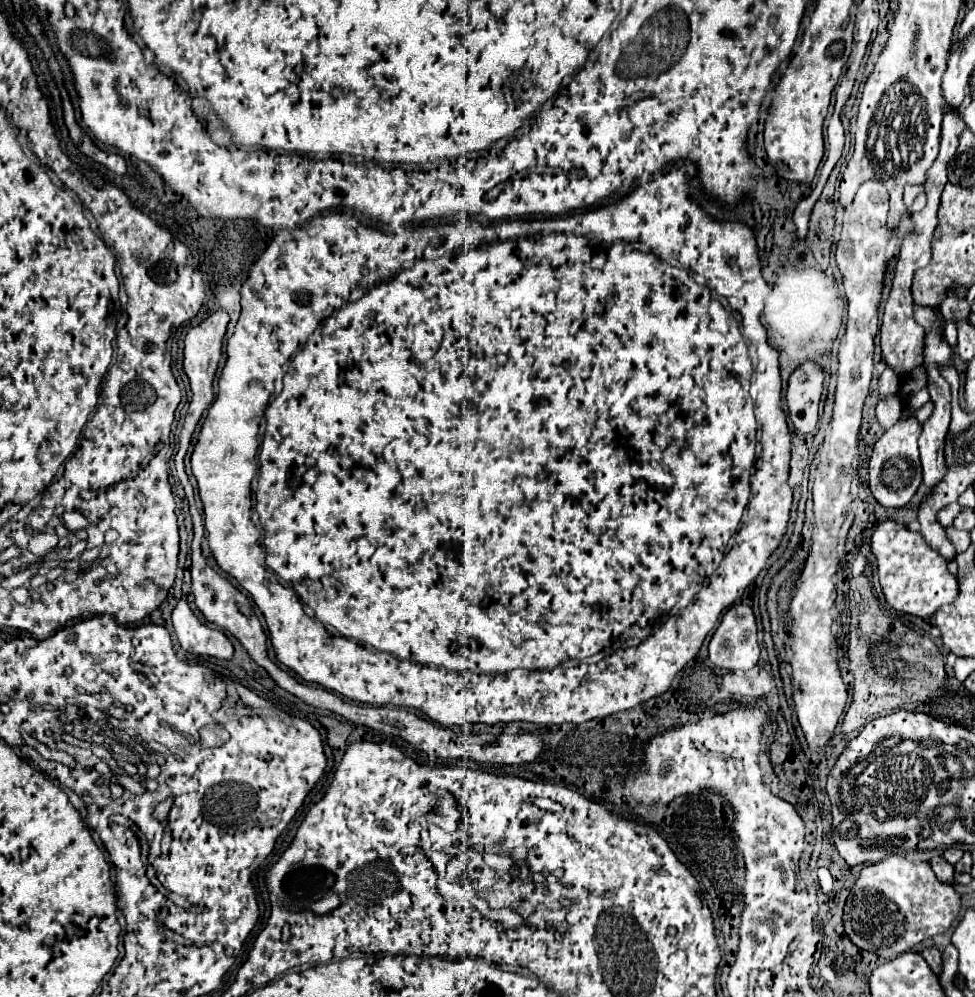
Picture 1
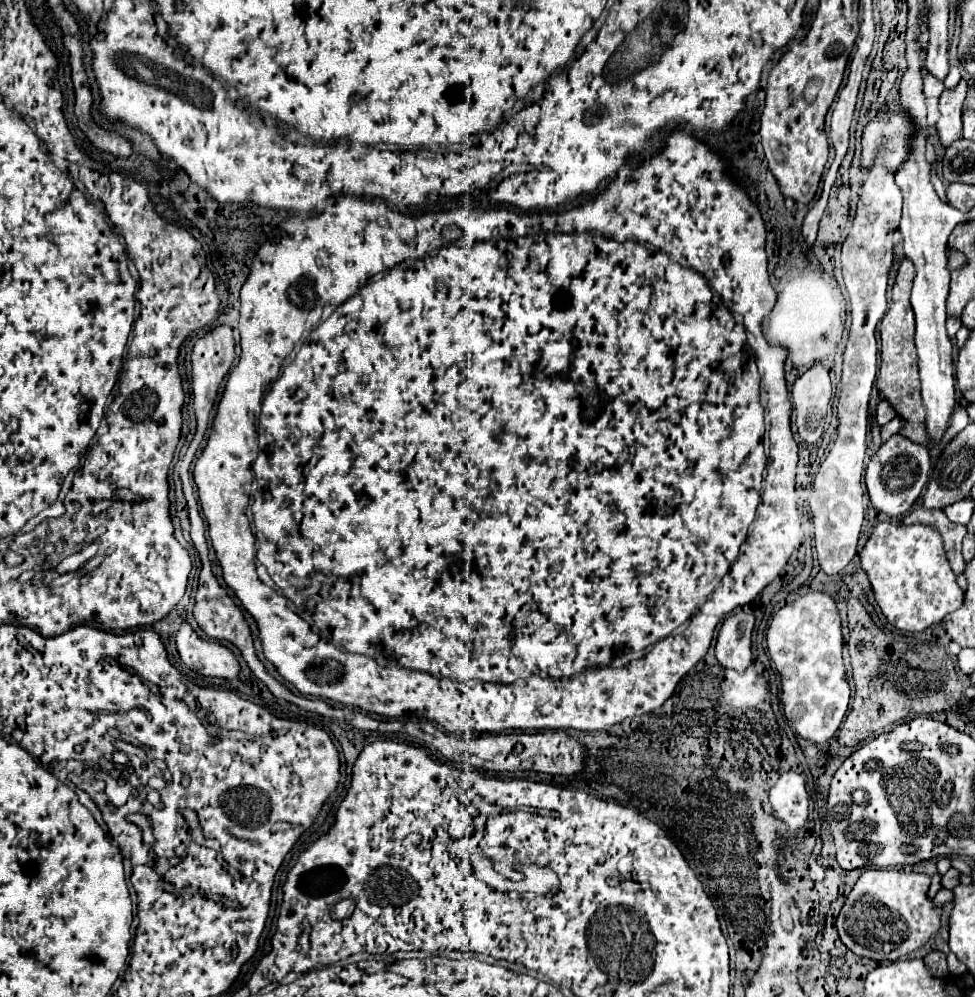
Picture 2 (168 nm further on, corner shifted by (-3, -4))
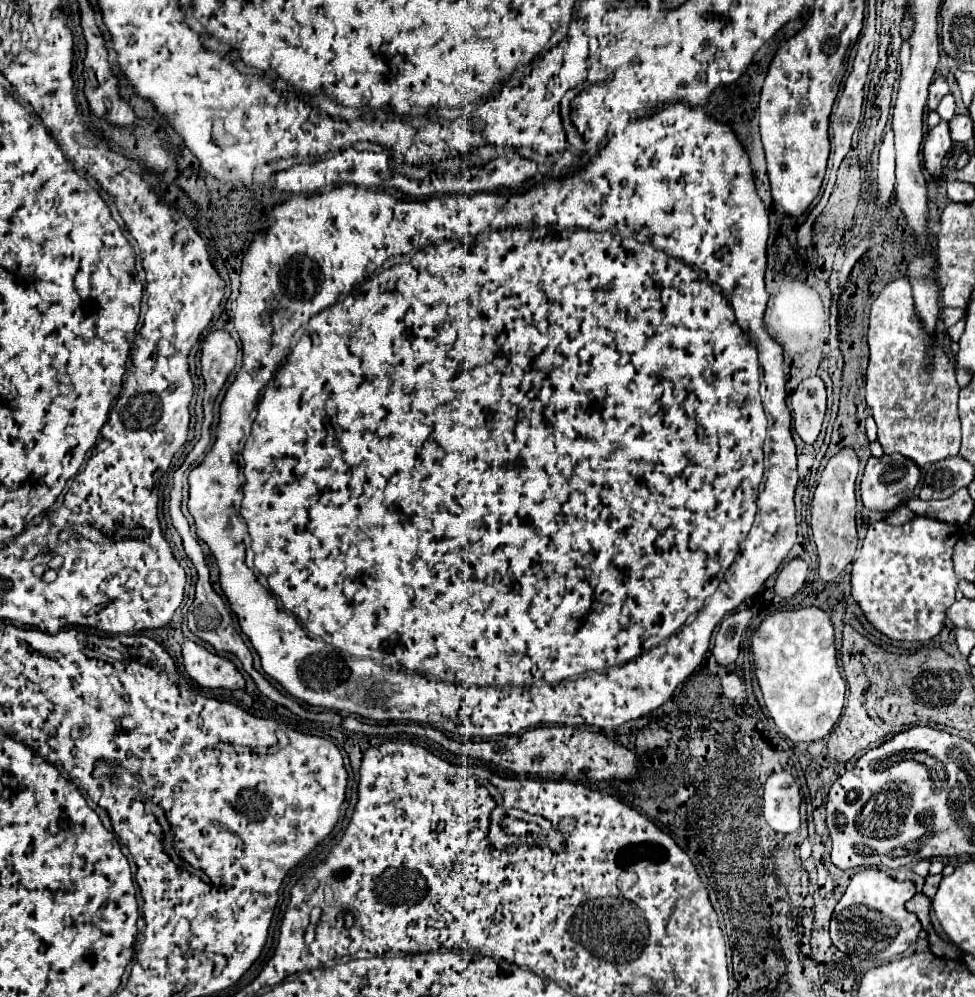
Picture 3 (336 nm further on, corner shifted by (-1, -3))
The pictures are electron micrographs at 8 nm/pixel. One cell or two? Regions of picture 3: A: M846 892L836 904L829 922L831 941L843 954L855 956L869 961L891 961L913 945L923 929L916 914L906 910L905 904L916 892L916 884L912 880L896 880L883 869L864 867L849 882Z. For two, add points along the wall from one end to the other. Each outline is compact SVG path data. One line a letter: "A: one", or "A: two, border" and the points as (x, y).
A: one

